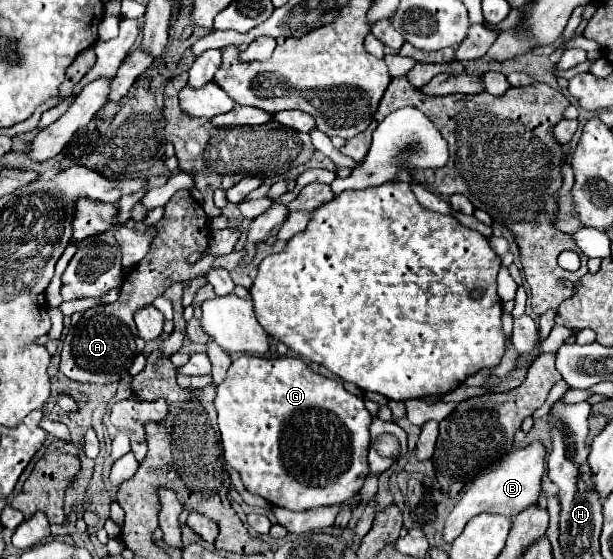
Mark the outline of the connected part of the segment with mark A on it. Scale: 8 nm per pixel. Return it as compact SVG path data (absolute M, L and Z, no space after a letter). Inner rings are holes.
M182 189L182 191L174 193L174 197L164 205L164 217L158 223L144 225L146 215L148 215L148 209L142 203L136 203L134 209L132 209L134 227L140 229L140 231L154 227L156 237L152 239L150 251L140 261L140 265L132 267L126 273L124 283L120 287L118 301L112 303L112 305L106 305L106 307L96 307L96 309L86 311L82 315L80 323L76 327L72 327L70 333L64 337L60 371L66 377L70 377L72 381L114 383L114 381L120 381L124 375L128 375L128 369L130 369L134 357L140 355L142 349L144 349L144 341L140 339L138 329L134 325L134 313L140 311L146 305L152 305L152 301L158 295L162 295L172 283L190 281L190 279L196 279L196 277L206 277L208 271L222 267L230 273L230 277L236 285L244 285L244 287L250 289L252 283L254 283L256 269L258 269L260 261L264 261L268 255L278 253L286 247L286 242L280 240L277 240L276 245L272 245L272 247L266 245L266 243L260 243L260 245L256 245L256 255L252 257L252 261L248 261L248 265L242 263L244 251L234 251L234 253L222 255L222 257L206 255L196 265L188 265L186 257L190 253L204 253L208 249L210 229L206 227L208 217L206 217L202 205L198 201L194 201L186 189Z

